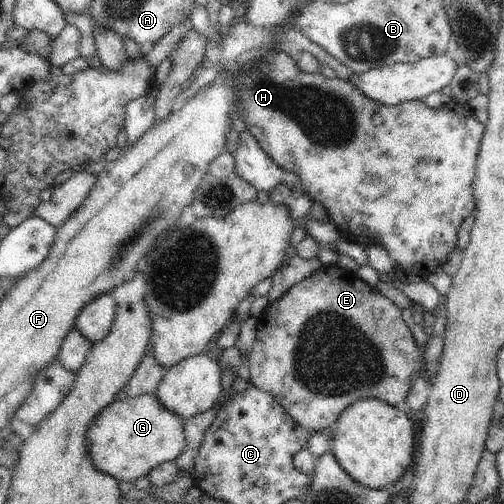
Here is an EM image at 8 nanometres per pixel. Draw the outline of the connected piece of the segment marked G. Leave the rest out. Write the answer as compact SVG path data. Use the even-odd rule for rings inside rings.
M155 393L139 397L126 397L124 400L114 399L107 404L88 427L86 448L94 468L104 475L113 476L118 482L134 483L140 477L145 477L155 466L166 461L174 461L185 445L184 423L173 412L164 411Z

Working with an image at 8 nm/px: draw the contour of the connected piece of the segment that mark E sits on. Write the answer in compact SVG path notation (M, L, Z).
M326 265L314 271L314 274L308 275L301 281L298 281L290 290L287 290L282 298L269 302L261 315L257 318L255 341L252 350L249 352L250 378L249 381L255 388L263 390L265 393L271 393L278 401L278 404L291 416L296 424L302 425L306 430L316 432L329 432L334 426L338 417L345 408L362 399L378 399L392 406L397 402L402 402L414 381L420 376L420 368L424 366L424 347L419 347L412 336L410 328L406 325L402 317L402 309L392 300L382 295L380 291L372 288L367 282L364 282L357 273L343 270L338 266Z

